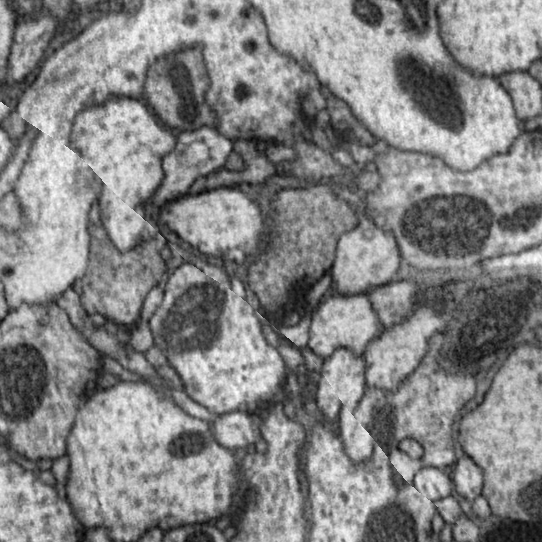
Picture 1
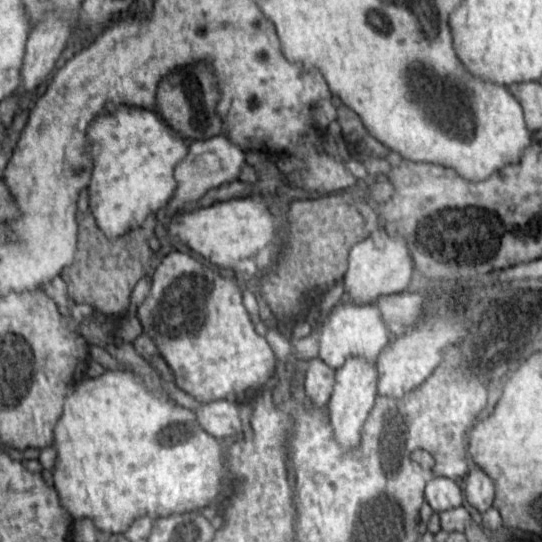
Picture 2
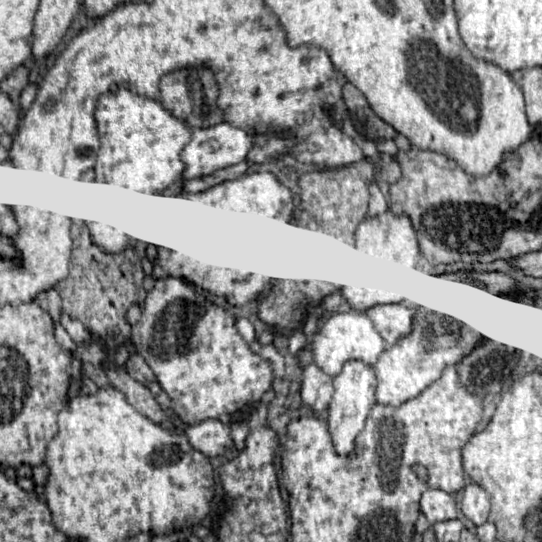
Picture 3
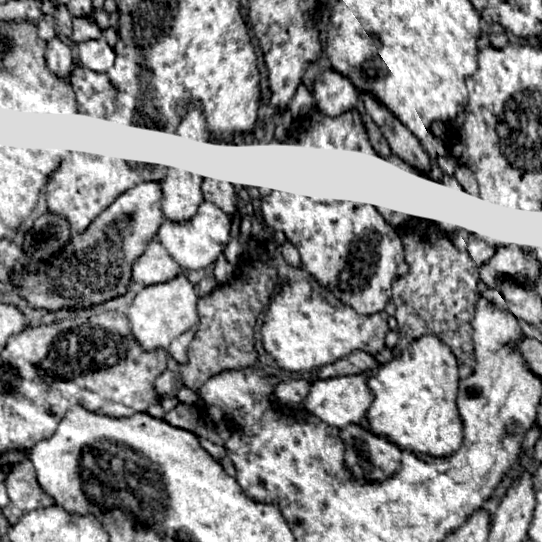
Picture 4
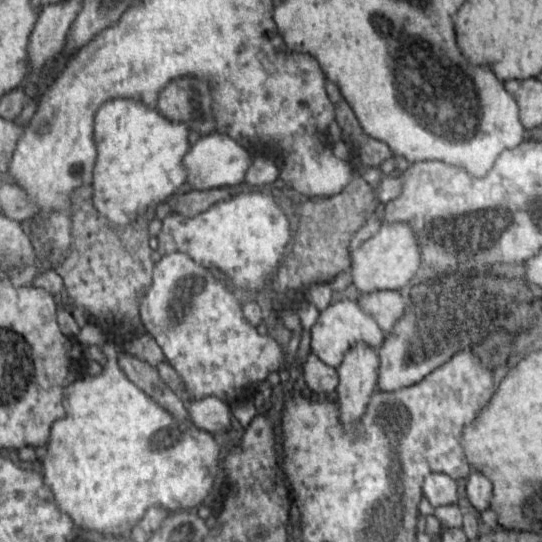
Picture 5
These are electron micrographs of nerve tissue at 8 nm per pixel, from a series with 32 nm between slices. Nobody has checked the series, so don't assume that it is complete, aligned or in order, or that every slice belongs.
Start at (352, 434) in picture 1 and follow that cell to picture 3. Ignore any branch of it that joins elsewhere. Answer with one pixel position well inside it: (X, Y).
(355, 388)

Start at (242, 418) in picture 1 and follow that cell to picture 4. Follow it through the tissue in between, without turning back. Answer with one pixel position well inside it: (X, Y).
(332, 92)

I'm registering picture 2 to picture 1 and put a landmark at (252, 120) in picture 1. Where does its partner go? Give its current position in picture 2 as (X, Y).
(264, 131)

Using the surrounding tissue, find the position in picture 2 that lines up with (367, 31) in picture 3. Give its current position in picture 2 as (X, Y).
(361, 51)

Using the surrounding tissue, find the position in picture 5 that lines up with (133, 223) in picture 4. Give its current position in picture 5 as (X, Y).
(407, 352)

